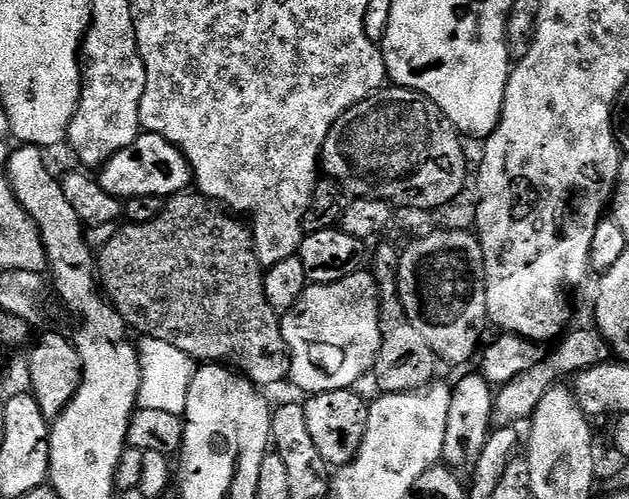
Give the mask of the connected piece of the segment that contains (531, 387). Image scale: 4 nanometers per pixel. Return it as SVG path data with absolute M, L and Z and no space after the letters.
M579 327L576 331L568 330L562 336L561 342L555 345L560 347L553 348L551 352L548 350L540 363L525 369L525 373L513 377L513 381L502 384L495 391L491 414L491 421L495 427L515 427L520 425L519 423L526 424L537 409L541 397L545 397L545 393L551 391L552 387L560 381L566 380L563 379L566 375L574 377L580 371L596 367L598 363L606 363L612 358L611 346L604 341L598 330L588 327Z

